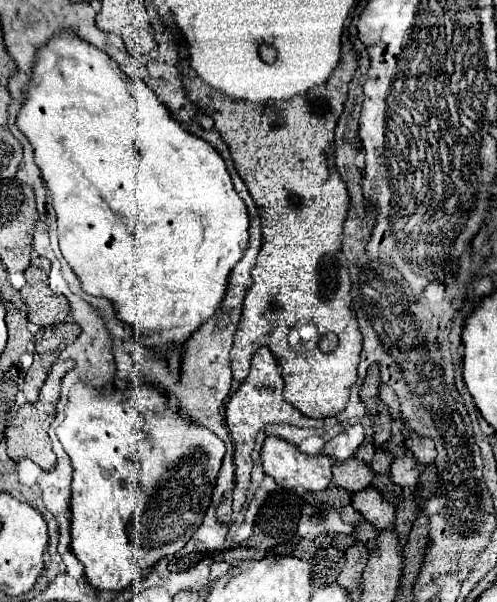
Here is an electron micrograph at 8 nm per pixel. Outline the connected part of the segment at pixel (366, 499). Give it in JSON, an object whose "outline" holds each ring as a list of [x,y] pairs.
{"outline":[[[366,487],[354,493],[352,507],[360,511],[376,529],[386,529],[396,521],[396,507],[388,503],[376,487]]]}

